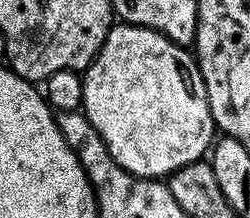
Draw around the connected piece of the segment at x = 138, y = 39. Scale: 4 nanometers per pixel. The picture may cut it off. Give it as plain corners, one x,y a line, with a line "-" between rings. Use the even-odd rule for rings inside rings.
126,23
112,24
109,35
105,39
105,43
99,48
99,53
91,60
91,64
87,66
85,72
82,74
82,78
82,112
87,114
89,123
93,123
93,127
101,135
101,139
109,151
109,155
113,155
113,159
117,164
121,167
125,167
125,171
129,171
134,177
166,179
170,177
173,171
185,167
185,163
193,163
194,161
200,160
200,158
212,148
213,142
217,137
217,126
211,114
211,104
207,98
207,82
204,81
201,75
199,62
193,56
190,48
179,45
175,41
171,41
165,34
158,33
156,29
146,29
144,25
129,25

